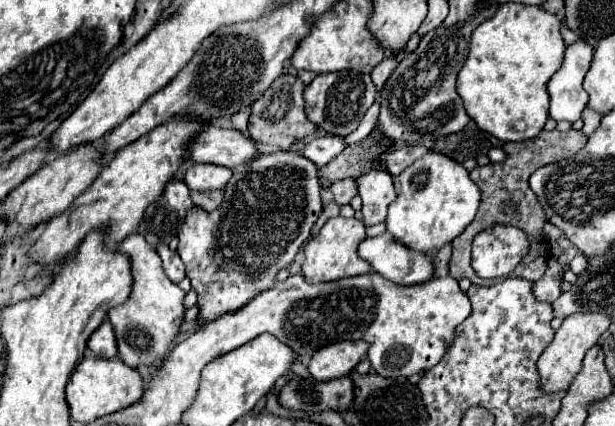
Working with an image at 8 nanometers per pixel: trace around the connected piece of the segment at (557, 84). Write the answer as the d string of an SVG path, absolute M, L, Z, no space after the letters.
M585 40L573 42L565 48L565 60L561 68L551 76L547 84L549 92L549 116L559 122L575 122L581 118L587 106L587 92L583 90L583 78L589 72L593 60L593 46Z

